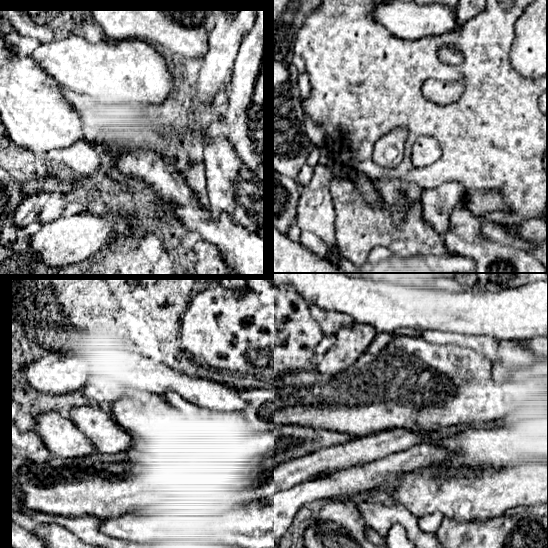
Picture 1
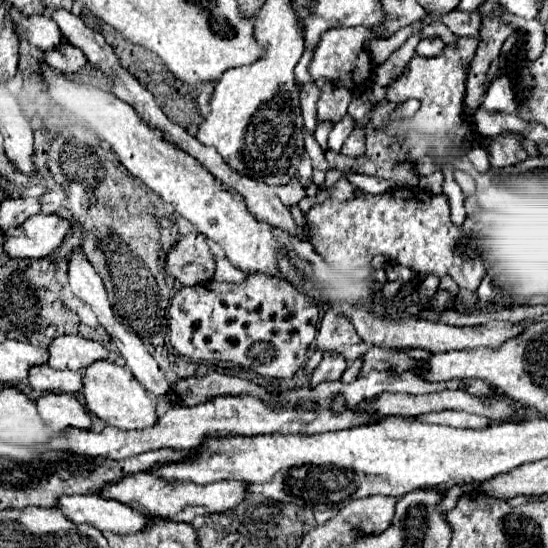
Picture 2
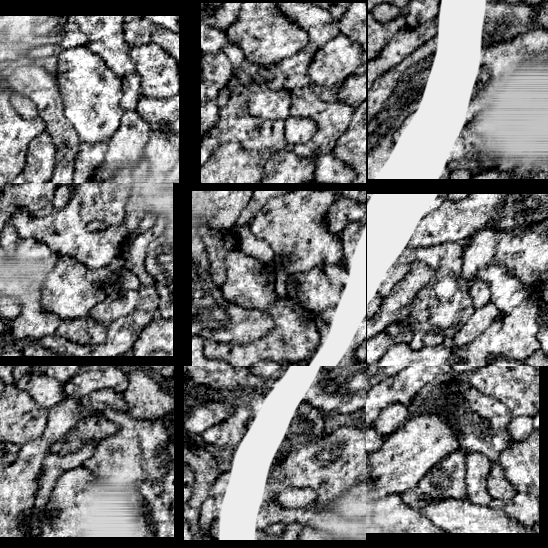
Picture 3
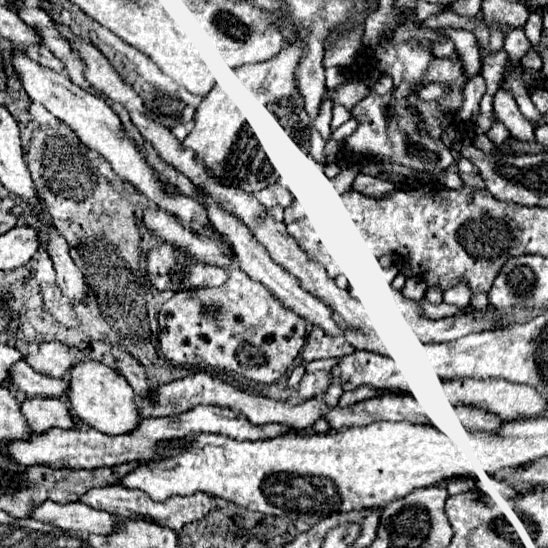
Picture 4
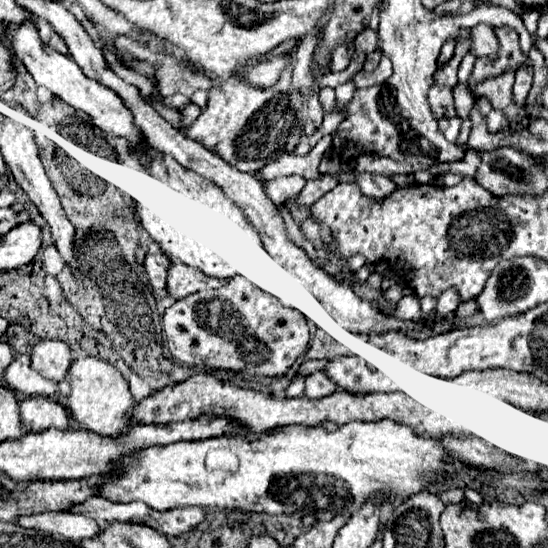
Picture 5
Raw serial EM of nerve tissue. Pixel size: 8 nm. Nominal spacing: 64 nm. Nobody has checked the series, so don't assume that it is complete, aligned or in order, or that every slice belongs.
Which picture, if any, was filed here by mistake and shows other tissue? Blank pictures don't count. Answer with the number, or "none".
3

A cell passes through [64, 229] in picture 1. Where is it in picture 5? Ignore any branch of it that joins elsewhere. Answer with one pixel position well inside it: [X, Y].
[18, 247]

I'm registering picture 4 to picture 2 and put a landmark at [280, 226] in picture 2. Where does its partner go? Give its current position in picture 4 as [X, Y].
[268, 234]

